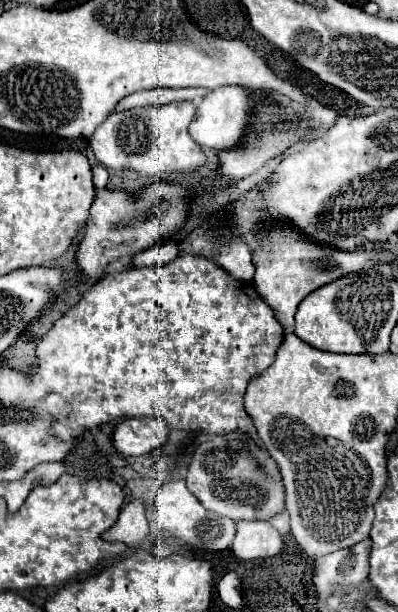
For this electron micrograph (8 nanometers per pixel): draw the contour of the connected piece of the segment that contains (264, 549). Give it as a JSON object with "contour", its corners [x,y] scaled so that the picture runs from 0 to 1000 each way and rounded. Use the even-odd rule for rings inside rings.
{"contour":[[[603,851],[583,900],[623,917],[688,910],[714,900],[714,881],[673,851]]]}

